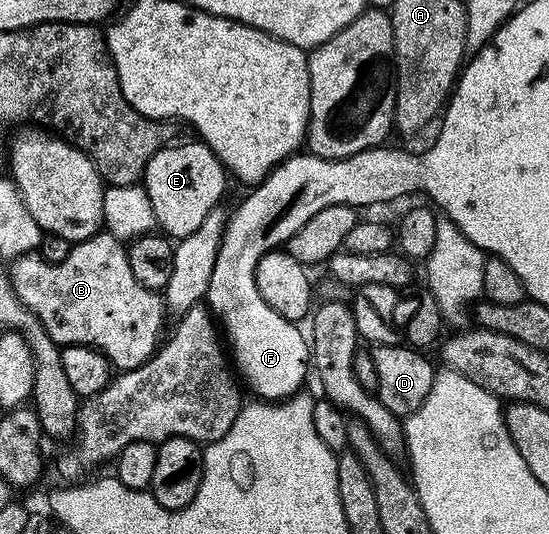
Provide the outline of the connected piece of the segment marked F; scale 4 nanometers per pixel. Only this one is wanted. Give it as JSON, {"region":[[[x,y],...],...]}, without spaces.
{"region":[[[373,147],[351,157],[336,159],[321,158],[308,152],[289,155],[266,175],[264,181],[252,189],[254,191],[238,206],[233,216],[231,214],[228,217],[205,302],[226,336],[238,373],[243,378],[245,376],[255,390],[256,397],[264,401],[284,401],[294,397],[302,389],[301,384],[307,370],[309,374],[311,358],[311,348],[306,335],[304,334],[304,338],[300,331],[301,328],[275,312],[259,294],[255,285],[255,268],[259,260],[267,251],[288,243],[295,232],[323,208],[343,205],[364,208],[385,204],[406,194],[407,188],[403,184],[403,160],[407,157],[406,151],[387,147]]]}

